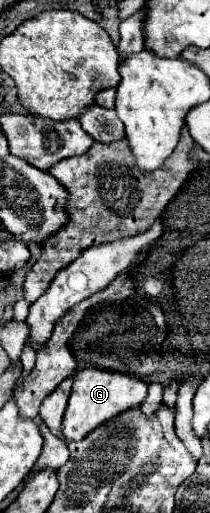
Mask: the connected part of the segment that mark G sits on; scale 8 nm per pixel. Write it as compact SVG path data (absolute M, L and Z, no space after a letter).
M84 368L78 370L74 376L70 400L62 418L62 438L66 442L72 440L82 440L90 430L100 426L102 422L114 418L116 414L140 406L146 398L148 384L140 378L120 374L120 372L108 372L108 370L98 370L98 368Z

